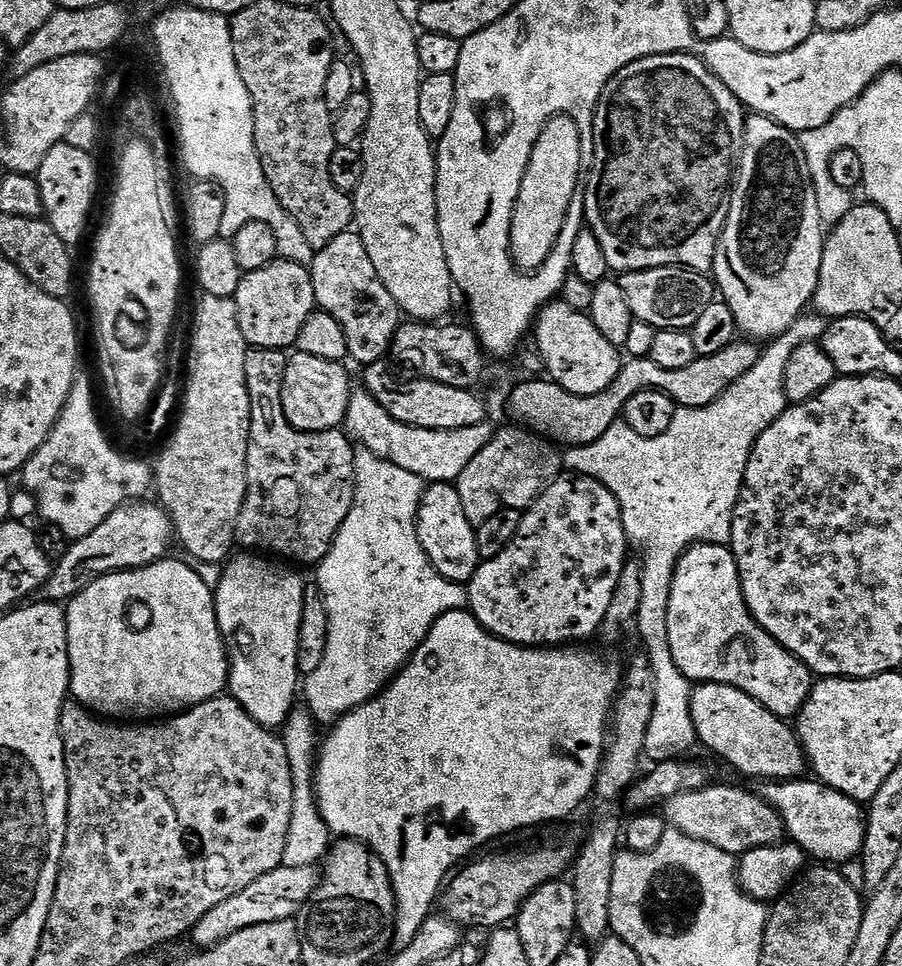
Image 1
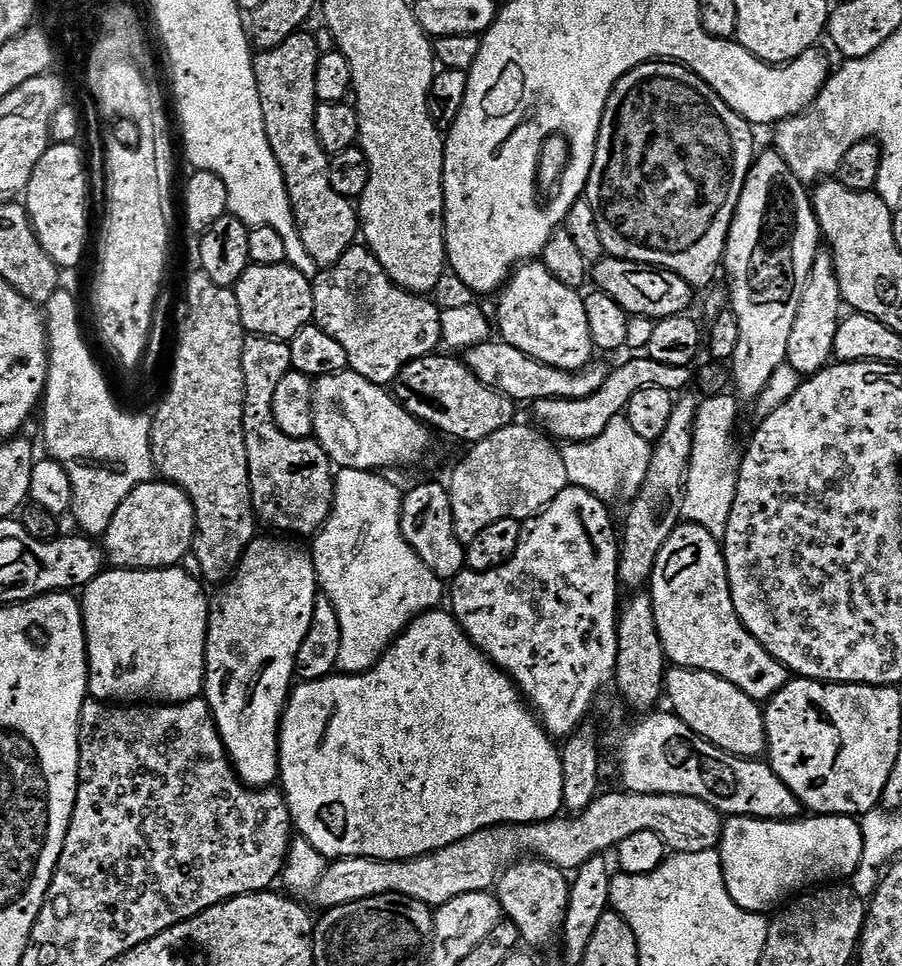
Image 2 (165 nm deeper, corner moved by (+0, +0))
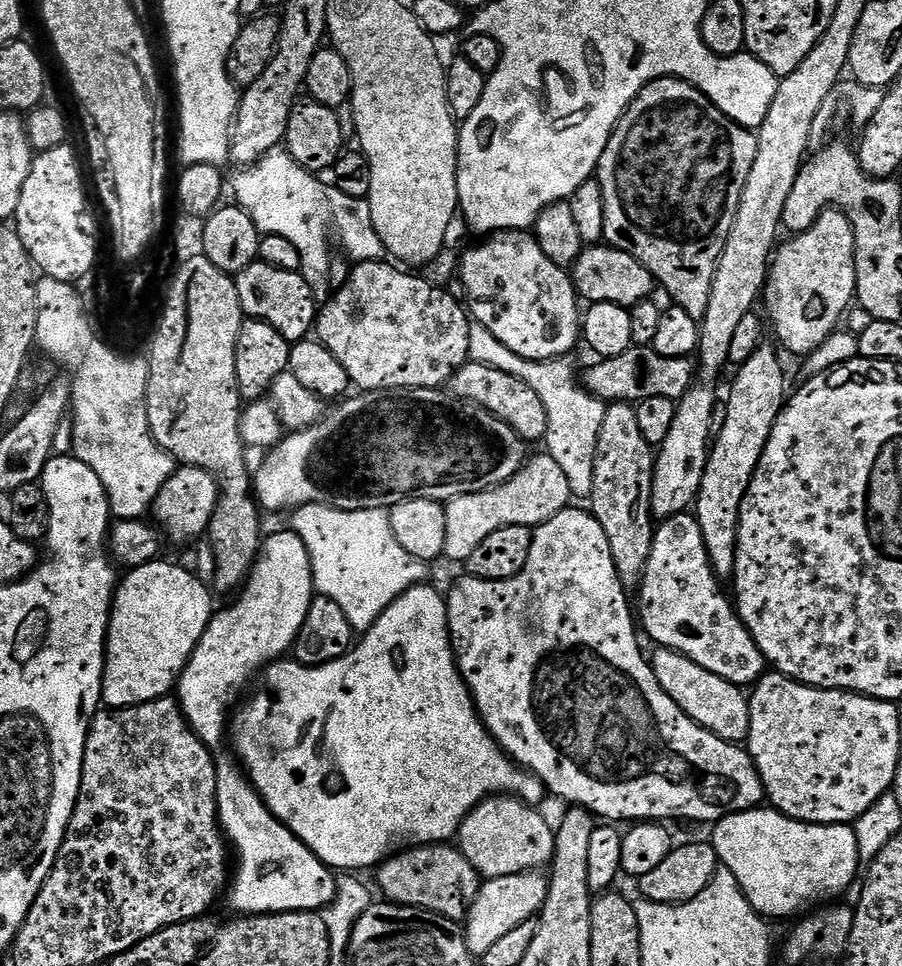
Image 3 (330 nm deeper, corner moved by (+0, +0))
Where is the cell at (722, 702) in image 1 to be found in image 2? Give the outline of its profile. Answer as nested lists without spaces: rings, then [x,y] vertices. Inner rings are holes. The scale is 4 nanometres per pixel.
[[[669,667],[666,672],[666,700],[669,700],[671,711],[694,734],[698,734],[706,742],[718,746],[718,750],[729,752],[731,756],[742,756],[745,758],[760,758],[765,755],[768,739],[766,738],[766,726],[764,725],[764,708],[757,701],[749,698],[734,682],[726,682],[718,674],[709,672],[698,672],[695,668]]]

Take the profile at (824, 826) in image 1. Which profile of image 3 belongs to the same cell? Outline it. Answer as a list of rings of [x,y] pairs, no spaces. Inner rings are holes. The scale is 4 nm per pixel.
[[[575,506],[563,508],[558,514],[554,514],[554,518],[550,518],[545,524],[535,525],[532,534],[532,545],[530,546],[530,558],[526,558],[526,566],[522,566],[522,570],[514,578],[506,578],[505,580],[479,580],[473,576],[465,575],[464,580],[460,580],[452,588],[452,593],[447,593],[448,601],[448,635],[452,637],[452,651],[456,653],[456,664],[460,667],[460,676],[466,682],[468,691],[472,693],[472,700],[476,704],[476,711],[480,713],[480,718],[484,722],[484,727],[488,733],[496,739],[497,744],[508,753],[509,757],[525,772],[537,776],[545,789],[549,793],[552,792],[560,800],[565,800],[565,805],[584,808],[593,816],[604,822],[620,822],[616,820],[628,820],[627,822],[669,822],[668,820],[709,820],[715,822],[724,816],[728,816],[732,812],[745,812],[748,808],[759,808],[765,803],[764,783],[760,780],[760,775],[756,769],[756,764],[752,761],[751,756],[739,744],[732,744],[728,740],[718,738],[710,730],[706,730],[700,724],[694,723],[687,714],[679,708],[674,702],[674,698],[670,698],[670,694],[666,694],[666,690],[662,690],[662,686],[658,682],[658,678],[654,674],[649,657],[644,656],[644,652],[640,649],[640,640],[636,637],[636,628],[638,632],[638,624],[634,619],[634,608],[628,605],[629,593],[626,591],[624,584],[618,578],[616,567],[614,566],[614,554],[610,554],[610,542],[606,542],[606,530],[602,530],[602,526],[598,522],[598,518],[594,518],[591,511]]]

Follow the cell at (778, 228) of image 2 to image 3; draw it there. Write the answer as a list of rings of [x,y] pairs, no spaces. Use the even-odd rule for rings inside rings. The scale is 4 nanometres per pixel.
[[[761,344],[744,364],[735,369],[736,377],[728,392],[728,405],[725,408],[723,405],[722,419],[711,441],[706,470],[702,474],[702,486],[696,495],[694,515],[702,530],[706,554],[720,578],[731,577],[734,570],[742,498],[746,498],[750,478],[754,478],[762,450],[766,450],[770,430],[774,430],[774,422],[786,403],[784,368],[776,357],[777,349],[772,349],[770,344]]]

